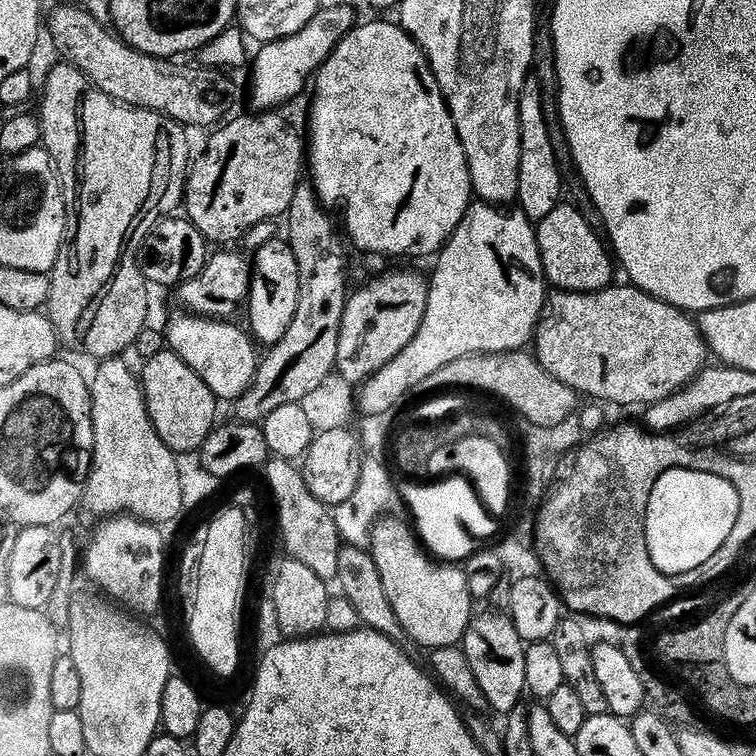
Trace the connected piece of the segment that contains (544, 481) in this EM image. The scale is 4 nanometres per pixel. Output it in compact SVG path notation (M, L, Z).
M573 416L566 422L559 423L552 428L529 427L524 436L524 458L526 460L526 498L525 508L530 511L522 516L516 530L497 548L496 553L504 566L505 573L514 583L524 578L541 577L543 568L536 554L535 533L536 513L550 490L550 481L559 459L568 452L573 452L583 443L586 434L581 429L579 417Z

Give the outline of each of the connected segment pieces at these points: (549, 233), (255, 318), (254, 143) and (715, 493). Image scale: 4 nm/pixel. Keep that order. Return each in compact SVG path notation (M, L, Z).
M562 202L557 208L550 210L546 218L538 221L535 229L544 279L553 289L561 292L601 292L613 283L613 257L602 236L587 225L576 204Z
M280 238L271 240L262 250L254 254L251 261L252 284L248 287L246 313L251 335L261 345L271 346L286 338L286 330L290 330L290 322L294 322L298 310L298 262L290 250L290 246Z
M251 114L252 116L240 116L237 120L229 119L223 126L217 127L211 133L212 137L208 140L208 145L204 148L204 153L200 156L200 161L196 165L191 165L190 171L186 176L186 183L184 185L184 199L182 201L182 208L187 219L192 221L192 225L204 235L205 240L211 242L216 246L232 246L232 243L243 241L244 235L250 231L254 226L258 226L258 222L266 222L271 220L273 222L279 221L287 213L290 202L294 202L294 194L298 190L298 186L302 183L302 176L300 171L305 171L306 168L306 144L296 137L296 132L287 124L286 121L280 117L280 114Z
M685 468L670 470L662 474L662 478L658 478L650 494L650 506L646 514L646 542L650 550L650 558L663 576L677 578L688 573L696 574L710 562L710 558L714 558L714 554L718 554L718 550L722 550L722 542L730 538L730 530L736 528L739 520L740 495L729 480L712 472Z

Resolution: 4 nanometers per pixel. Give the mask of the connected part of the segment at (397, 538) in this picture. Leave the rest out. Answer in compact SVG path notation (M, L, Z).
M382 518L373 528L370 553L377 563L393 613L409 638L421 649L457 647L463 641L474 615L474 601L463 567L451 568L448 565L451 563L437 562L426 551L411 523L408 525L404 520L388 519Z

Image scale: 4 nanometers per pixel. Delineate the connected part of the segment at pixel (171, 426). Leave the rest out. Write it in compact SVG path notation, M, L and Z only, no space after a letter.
M171 350L150 358L143 367L144 401L150 422L154 430L158 430L158 438L162 438L162 442L166 442L168 449L174 453L199 453L218 427L218 401L210 386L206 386L206 382L202 382L202 378L198 378L198 374L194 374L194 370L190 370L190 366L186 366L186 362L182 362L182 358L178 358Z

